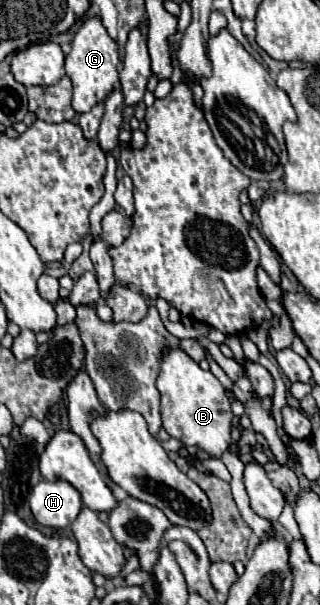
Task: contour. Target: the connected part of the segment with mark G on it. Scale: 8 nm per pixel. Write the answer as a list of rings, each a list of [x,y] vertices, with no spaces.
[[[97,17],[85,21],[71,41],[71,53],[65,57],[65,71],[67,71],[69,79],[73,81],[71,107],[77,113],[87,113],[93,105],[103,103],[105,97],[115,89],[115,85],[119,81],[117,63],[119,63],[117,43],[109,37],[103,23]]]

